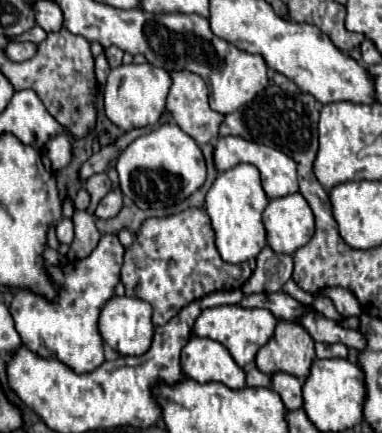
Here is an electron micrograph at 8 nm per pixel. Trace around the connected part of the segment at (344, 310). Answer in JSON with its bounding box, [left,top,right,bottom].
[319,287,361,315]

